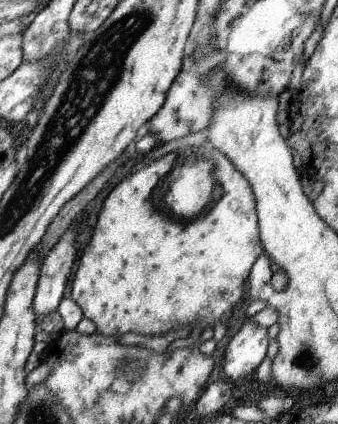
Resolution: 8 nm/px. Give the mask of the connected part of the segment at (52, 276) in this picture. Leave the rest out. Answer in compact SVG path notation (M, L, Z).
M76 226L68 227L41 262L33 301L37 317L46 317L52 311L57 311L62 298L66 297L64 291L66 291L70 273L74 269L74 259L76 259L74 231L76 231Z

